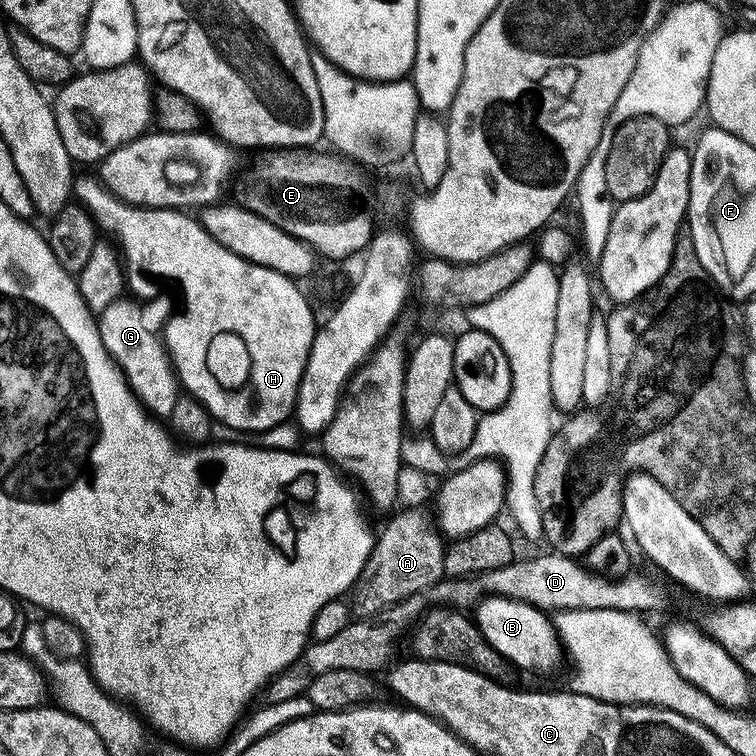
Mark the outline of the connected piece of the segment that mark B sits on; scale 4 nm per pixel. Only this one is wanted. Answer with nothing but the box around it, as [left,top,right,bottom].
[474,596,562,672]

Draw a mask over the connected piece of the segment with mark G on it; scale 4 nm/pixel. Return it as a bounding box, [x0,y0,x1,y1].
[98,298,182,418]

